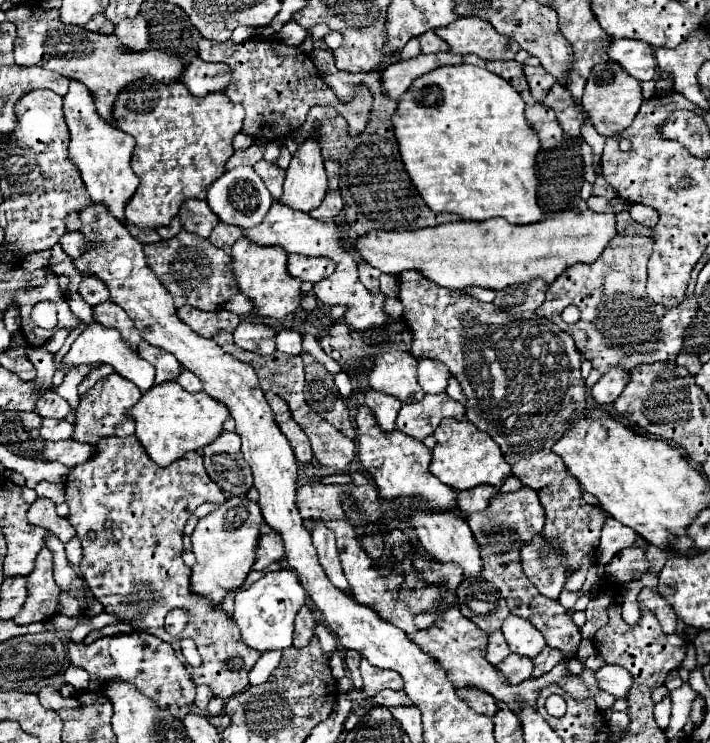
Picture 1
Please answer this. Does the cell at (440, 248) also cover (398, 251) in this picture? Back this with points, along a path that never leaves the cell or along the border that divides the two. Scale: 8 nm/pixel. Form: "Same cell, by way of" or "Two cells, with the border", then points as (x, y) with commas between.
Same cell, by way of (415, 251)

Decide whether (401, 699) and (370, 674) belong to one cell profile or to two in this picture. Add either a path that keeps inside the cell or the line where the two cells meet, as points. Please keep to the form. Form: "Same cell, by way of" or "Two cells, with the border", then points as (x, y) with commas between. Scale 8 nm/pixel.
Two cells, with the border (370, 697), (374, 696), (376, 693), (378, 693), (379, 690), (382, 689), (390, 688), (400, 690), (403, 688)

